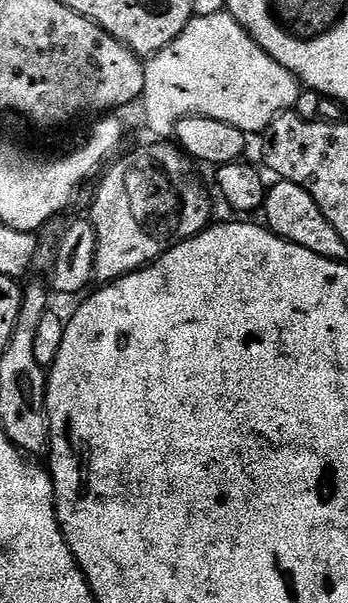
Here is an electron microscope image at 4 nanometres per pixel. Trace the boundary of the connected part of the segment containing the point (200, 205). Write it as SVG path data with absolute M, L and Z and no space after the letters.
M152 143L156 144L125 151L99 179L90 213L96 235L94 277L97 281L120 280L148 267L174 246L204 231L213 219L208 196L192 177L189 157L175 143Z

